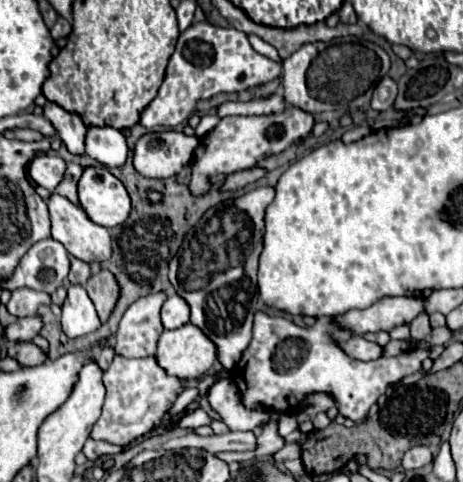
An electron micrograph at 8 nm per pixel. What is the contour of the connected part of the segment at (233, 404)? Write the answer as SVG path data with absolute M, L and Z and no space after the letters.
M232 379L216 381L208 391L208 403L232 431L252 431L256 425L266 427L270 421L268 411L250 411L240 405L240 391Z

